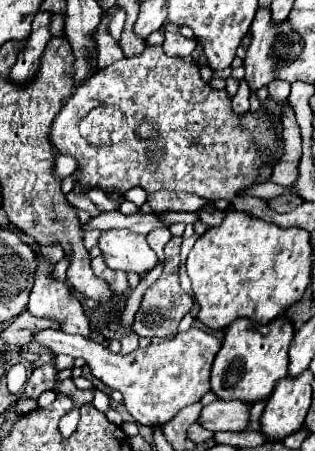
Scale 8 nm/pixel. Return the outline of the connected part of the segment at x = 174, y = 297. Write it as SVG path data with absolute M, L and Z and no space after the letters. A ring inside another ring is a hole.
M171 237L171 241L165 245L165 261L163 261L163 273L161 277L145 291L143 299L141 299L141 307L135 315L135 323L133 323L133 331L139 337L167 337L177 333L177 325L179 321L189 313L191 305L193 305L193 297L181 289L179 285L179 247L181 247L181 237Z

